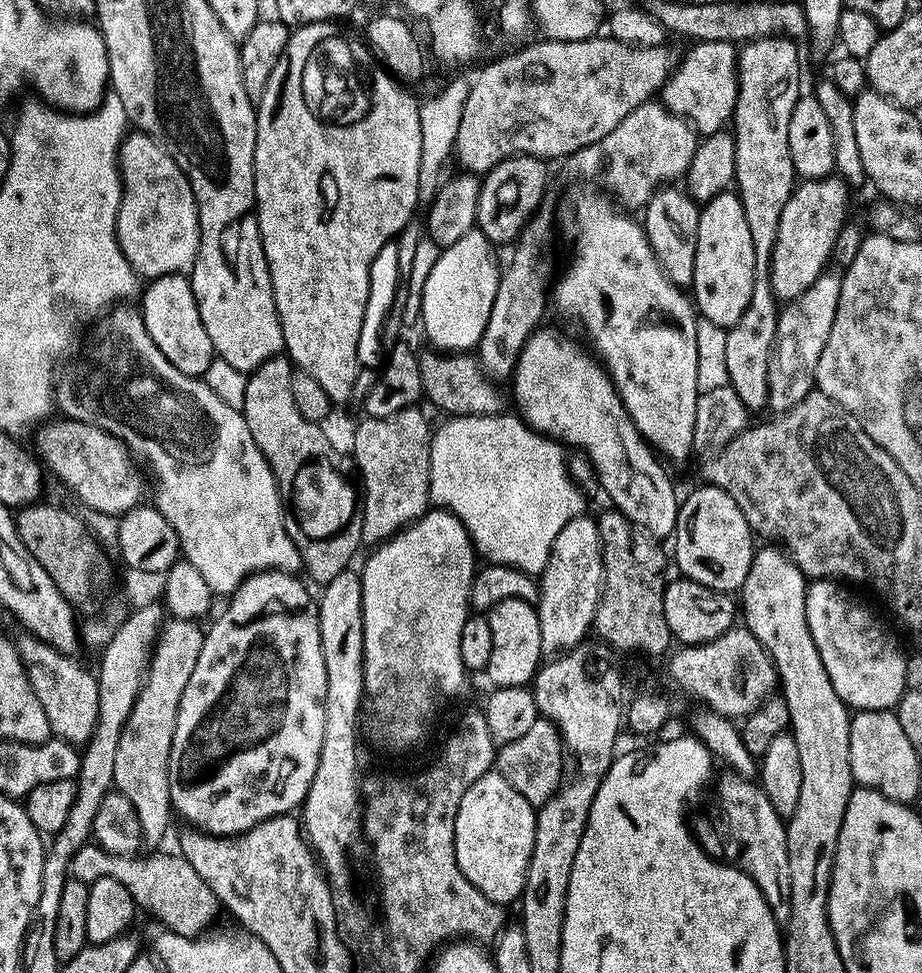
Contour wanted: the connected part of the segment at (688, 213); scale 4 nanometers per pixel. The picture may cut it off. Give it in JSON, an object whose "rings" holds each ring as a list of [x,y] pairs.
{"rings":[[[661,186],[642,209],[644,232],[654,250],[654,258],[662,266],[666,278],[688,290],[694,278],[694,254],[698,246],[698,218],[701,205],[680,186]]]}

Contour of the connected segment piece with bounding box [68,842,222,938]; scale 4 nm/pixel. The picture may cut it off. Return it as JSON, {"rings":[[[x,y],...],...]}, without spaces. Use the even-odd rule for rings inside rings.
{"rings":[[[94,842],[83,844],[78,850],[78,854],[74,854],[74,858],[68,867],[71,879],[90,885],[98,882],[98,878],[114,878],[114,882],[122,882],[122,886],[126,886],[126,890],[130,890],[130,898],[136,903],[137,909],[141,913],[149,912],[158,923],[167,931],[178,934],[179,936],[191,936],[199,938],[209,931],[208,928],[216,920],[216,915],[221,915],[222,905],[217,900],[214,890],[210,890],[210,886],[206,886],[206,882],[202,882],[202,874],[198,874],[198,870],[194,870],[194,866],[190,866],[190,862],[179,854],[171,856],[168,852],[156,852],[153,856],[148,856],[143,860],[143,855],[133,854],[131,856],[119,856],[118,854],[110,854],[99,848]]]}

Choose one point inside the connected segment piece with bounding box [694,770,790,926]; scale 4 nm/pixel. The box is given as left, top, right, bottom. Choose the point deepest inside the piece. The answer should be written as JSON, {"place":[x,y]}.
{"place":[744,827]}

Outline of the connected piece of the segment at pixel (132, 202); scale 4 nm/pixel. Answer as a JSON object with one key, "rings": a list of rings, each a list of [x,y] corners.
{"rings":[[[129,131],[120,143],[120,181],[124,187],[124,196],[120,200],[116,219],[116,237],[126,262],[132,264],[137,277],[155,278],[191,273],[192,263],[200,249],[198,206],[192,184],[178,162],[174,162],[171,151],[147,132]]]}

